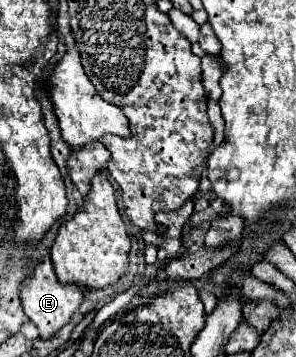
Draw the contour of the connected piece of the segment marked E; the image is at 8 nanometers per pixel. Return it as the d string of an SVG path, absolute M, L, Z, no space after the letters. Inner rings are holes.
M49 257L43 259L43 263L39 263L39 267L35 269L31 279L25 279L21 285L21 299L23 299L23 309L25 315L37 325L39 335L43 341L51 339L63 325L67 325L73 317L73 313L81 307L83 303L83 289L77 289L73 285L63 285L59 283L59 279L55 277L55 269Z

